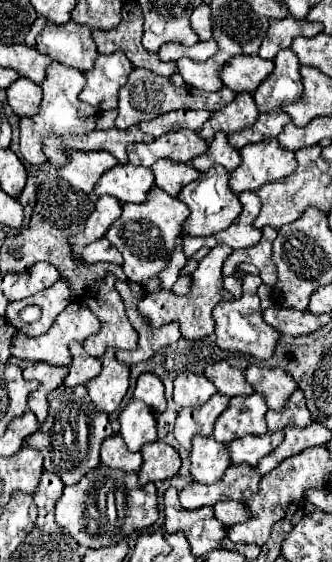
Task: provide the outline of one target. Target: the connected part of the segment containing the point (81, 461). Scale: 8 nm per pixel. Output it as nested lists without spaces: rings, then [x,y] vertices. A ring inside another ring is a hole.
[[[78,385],[74,389],[58,387],[48,395],[48,417],[40,425],[36,433],[32,433],[26,439],[26,445],[38,449],[44,457],[44,469],[54,471],[60,475],[64,485],[74,485],[86,471],[98,467],[100,463],[100,445],[104,439],[112,435],[112,427],[108,421],[108,415],[104,411],[98,411],[94,401],[90,399],[84,385]]]

